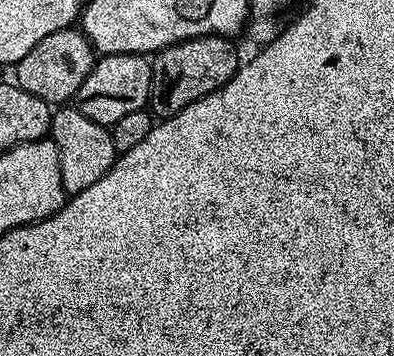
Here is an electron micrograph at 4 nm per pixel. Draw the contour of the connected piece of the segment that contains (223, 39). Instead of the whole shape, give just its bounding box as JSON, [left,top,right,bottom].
[149,34,241,119]

